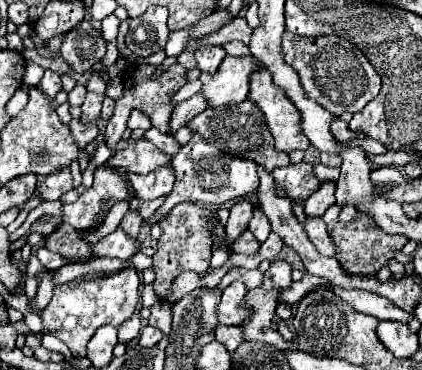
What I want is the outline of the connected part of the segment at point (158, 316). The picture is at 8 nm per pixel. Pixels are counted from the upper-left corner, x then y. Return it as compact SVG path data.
M156 300L150 310L152 310L152 314L150 314L150 318L148 318L148 324L154 326L154 328L158 328L158 330L164 332L164 334L170 334L170 330L172 330L170 304L164 302L164 300Z

